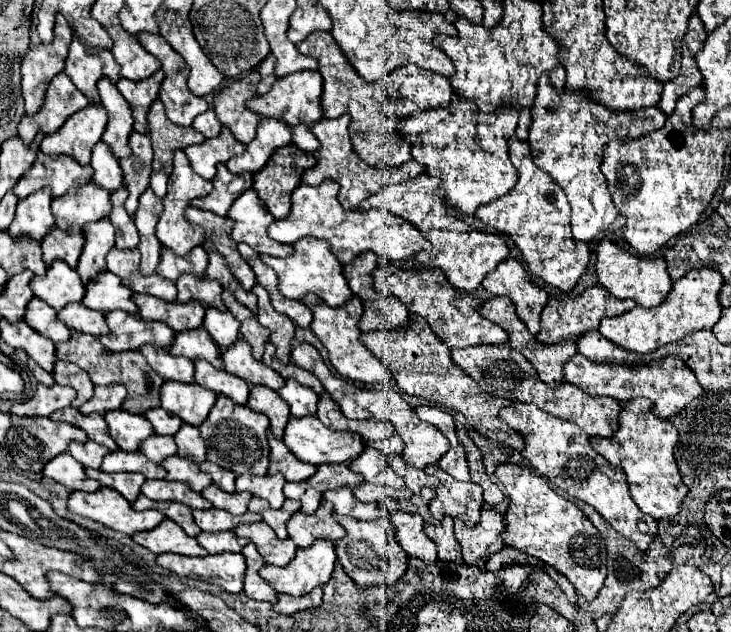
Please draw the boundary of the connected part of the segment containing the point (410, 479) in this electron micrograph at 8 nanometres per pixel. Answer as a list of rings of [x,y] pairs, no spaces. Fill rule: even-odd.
[[[406,466],[402,470],[402,478],[414,494],[418,494],[424,486],[436,486],[436,478],[428,476],[422,468],[414,468],[414,466]]]

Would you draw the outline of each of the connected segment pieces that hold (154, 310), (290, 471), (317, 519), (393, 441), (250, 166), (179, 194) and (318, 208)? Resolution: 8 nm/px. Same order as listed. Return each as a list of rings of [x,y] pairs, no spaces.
[[[132,294],[132,302],[138,306],[138,314],[142,320],[158,320],[166,322],[174,332],[194,330],[202,326],[204,306],[200,302],[166,302],[162,298],[154,298],[148,294]]]
[[[268,434],[268,444],[270,444],[268,474],[280,472],[284,474],[286,480],[294,480],[294,482],[314,476],[316,466],[310,466],[308,462],[298,460],[282,440],[276,440],[272,434]]]
[[[322,500],[314,514],[304,514],[298,510],[290,518],[288,534],[298,548],[308,548],[318,538],[326,538],[326,540],[344,538],[346,532],[342,530],[342,526],[338,526],[338,522],[334,522],[332,510],[334,510],[334,504],[328,500]]]
[[[392,434],[388,436],[386,440],[380,440],[380,442],[370,442],[376,450],[380,450],[382,454],[386,456],[396,456],[396,454],[402,454],[402,440],[398,438],[398,434]]]
[[[262,118],[258,124],[256,138],[246,146],[246,152],[234,156],[226,166],[232,170],[232,174],[244,174],[244,172],[256,174],[258,170],[264,168],[264,164],[268,162],[268,158],[276,148],[288,146],[290,142],[292,142],[290,126],[278,120]]]
[[[178,150],[178,152],[174,154],[174,170],[172,170],[172,174],[170,174],[168,194],[164,196],[164,212],[160,214],[160,220],[158,220],[158,226],[156,226],[156,236],[158,236],[158,240],[162,242],[162,246],[170,248],[170,250],[176,252],[176,254],[186,254],[186,252],[192,250],[194,246],[204,244],[206,230],[204,230],[202,226],[196,226],[196,224],[188,222],[186,216],[184,216],[184,210],[186,210],[186,206],[188,206],[194,198],[206,196],[210,190],[212,190],[212,182],[200,178],[200,176],[192,170],[192,166],[190,166],[186,154],[184,154],[182,150]]]
[[[322,182],[320,186],[300,184],[292,192],[290,214],[282,220],[276,220],[270,226],[268,234],[282,244],[294,244],[302,236],[322,238],[330,244],[340,264],[350,264],[358,254],[368,252],[368,250],[374,250],[382,258],[390,258],[390,250],[412,250],[412,224],[410,222],[394,214],[376,212],[376,210],[348,212],[336,200],[336,190],[338,190],[336,182]]]

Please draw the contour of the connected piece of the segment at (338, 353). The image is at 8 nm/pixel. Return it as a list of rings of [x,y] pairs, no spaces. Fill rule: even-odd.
[[[306,294],[306,298],[302,298],[302,302],[312,310],[314,314],[314,320],[310,324],[312,332],[320,338],[320,342],[326,346],[328,350],[328,358],[330,358],[330,364],[346,378],[352,378],[352,380],[358,380],[362,384],[382,384],[390,378],[390,370],[376,358],[376,354],[372,354],[370,350],[366,350],[366,346],[362,344],[360,336],[362,336],[362,330],[358,328],[358,320],[362,316],[362,302],[358,296],[352,296],[352,300],[342,306],[342,308],[330,308],[326,306],[320,298],[316,298],[314,294]]]

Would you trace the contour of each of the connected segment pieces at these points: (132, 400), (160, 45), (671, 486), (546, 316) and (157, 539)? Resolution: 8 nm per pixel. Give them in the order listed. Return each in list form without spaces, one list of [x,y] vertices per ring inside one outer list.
[[[72,330],[72,336],[68,342],[56,344],[56,358],[64,360],[64,362],[72,362],[76,366],[80,366],[82,370],[88,372],[90,380],[94,384],[114,384],[114,382],[122,382],[128,388],[128,396],[126,396],[126,410],[134,412],[134,414],[144,414],[146,410],[158,408],[160,406],[160,386],[162,386],[162,378],[152,370],[152,366],[146,362],[146,358],[138,352],[138,350],[130,350],[130,352],[108,352],[96,336],[92,334],[84,334],[78,330]]]
[[[140,32],[140,34],[136,34],[136,38],[140,40],[140,44],[142,44],[150,54],[154,54],[156,58],[160,58],[160,62],[162,62],[162,70],[164,70],[166,76],[164,76],[164,82],[162,82],[162,86],[160,86],[158,98],[162,100],[168,118],[170,118],[174,124],[178,124],[178,126],[190,126],[192,120],[194,120],[198,114],[202,114],[202,112],[208,110],[208,102],[206,102],[204,98],[198,98],[198,96],[190,94],[190,90],[188,90],[188,86],[186,86],[188,66],[186,66],[184,58],[182,58],[176,50],[172,50],[172,46],[170,46],[160,34]]]
[[[634,398],[624,404],[620,414],[620,430],[612,438],[590,438],[590,444],[598,454],[610,460],[614,466],[622,466],[628,476],[630,494],[644,514],[656,520],[676,516],[682,500],[688,496],[688,488],[682,482],[674,448],[678,444],[678,430],[672,422],[654,414],[652,402],[646,398]]]
[[[592,288],[592,290],[580,294],[578,298],[572,298],[572,300],[550,298],[546,308],[542,310],[542,330],[538,332],[536,340],[544,342],[544,344],[556,344],[556,342],[562,342],[566,338],[576,340],[586,330],[598,328],[598,322],[604,316],[618,316],[618,314],[624,314],[624,312],[632,310],[634,306],[636,304],[632,300],[618,300],[618,298],[614,298],[606,288],[600,288],[600,290]]]
[[[164,518],[154,530],[136,532],[132,536],[132,540],[138,542],[140,546],[148,548],[154,554],[162,554],[162,552],[174,552],[174,554],[182,554],[182,556],[206,556],[208,554],[202,546],[198,546],[196,538],[188,536],[170,518]]]

